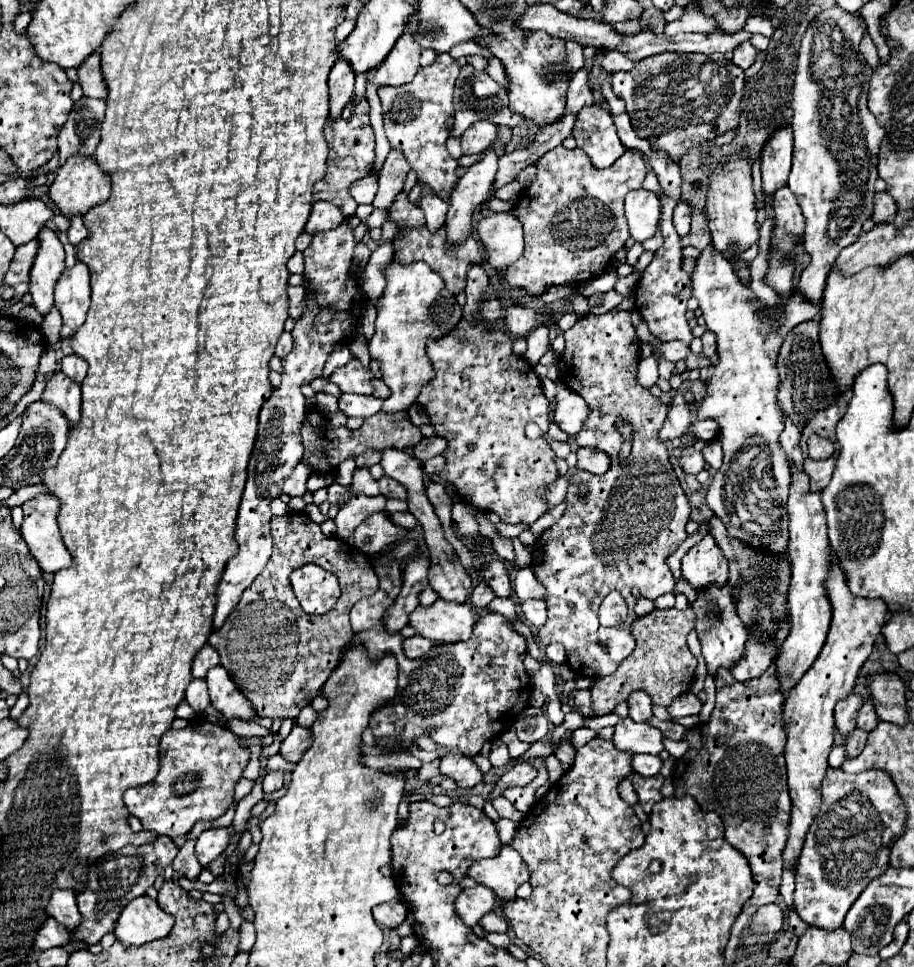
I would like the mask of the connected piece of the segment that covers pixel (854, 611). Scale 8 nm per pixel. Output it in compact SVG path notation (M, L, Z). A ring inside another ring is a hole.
M832 560L830 576L826 580L826 590L832 602L832 624L828 632L828 640L812 664L812 668L798 680L798 684L786 694L786 702L782 708L784 728L788 734L786 742L787 786L792 798L792 816L788 826L788 842L782 852L784 868L794 870L798 864L798 856L802 852L804 836L820 812L820 784L828 770L828 754L834 742L834 706L838 700L844 700L854 690L854 682L860 666L872 654L874 640L880 634L888 608L882 600L874 598L858 598L846 588L846 580L842 580L842 570L838 562Z

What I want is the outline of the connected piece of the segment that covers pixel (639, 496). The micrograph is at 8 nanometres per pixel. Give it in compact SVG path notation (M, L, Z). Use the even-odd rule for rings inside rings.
M618 308L600 316L586 314L568 332L564 332L564 338L566 338L566 348L558 358L560 378L566 382L568 388L578 392L590 408L590 414L582 430L578 432L576 442L578 446L594 446L598 450L608 452L608 456L612 458L612 466L606 474L600 476L579 470L570 480L566 492L564 516L556 524L552 524L546 532L542 532L542 536L534 544L532 570L548 590L548 600L546 600L548 622L540 628L538 638L544 646L552 642L564 644L568 664L576 674L586 678L602 678L616 672L622 660L628 658L634 650L634 636L630 632L630 626L636 620L634 614L636 598L630 594L630 588L638 586L640 596L648 600L656 600L662 594L674 592L676 582L666 564L666 558L674 554L676 548L688 536L684 526L690 518L690 504L670 466L666 446L662 440L658 440L658 430L666 420L668 406L662 404L660 398L652 396L648 388L642 388L636 380L638 362L640 362L640 340L632 326L630 314ZM620 416L632 422L636 430L634 450L630 452L630 458L624 464L618 462L618 450L622 440L620 440L620 432L614 426L616 418ZM580 484L590 486L590 496L586 500L582 500L578 494ZM612 590L618 590L622 596L626 596L628 618L618 626L604 628L598 622L598 608Z

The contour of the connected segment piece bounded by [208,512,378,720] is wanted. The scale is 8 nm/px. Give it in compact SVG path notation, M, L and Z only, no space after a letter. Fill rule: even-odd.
M288 512L286 516L274 516L272 534L272 560L242 594L240 604L224 626L210 634L208 644L220 654L220 664L260 718L296 720L300 710L320 694L324 682L352 646L354 630L350 626L350 610L358 600L378 590L378 576L370 560L366 560L366 554L354 546L346 548L338 538L326 538L320 526L306 514ZM308 562L334 572L342 586L342 596L336 606L320 618L302 612L288 580L290 572Z

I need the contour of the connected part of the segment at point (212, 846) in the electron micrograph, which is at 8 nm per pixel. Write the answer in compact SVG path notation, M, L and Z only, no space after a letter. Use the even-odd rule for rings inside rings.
M210 828L210 830L202 832L196 842L196 856L198 856L200 864L206 866L212 860L216 860L226 850L228 842L230 842L230 836L228 836L226 828Z

